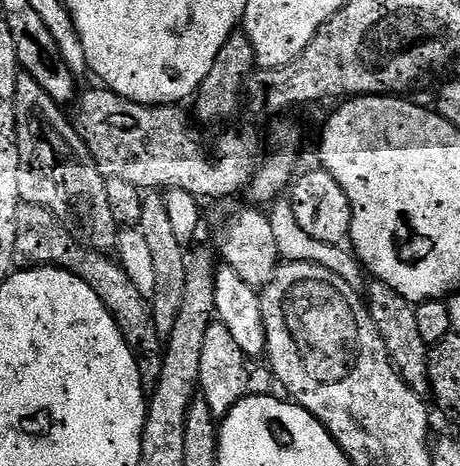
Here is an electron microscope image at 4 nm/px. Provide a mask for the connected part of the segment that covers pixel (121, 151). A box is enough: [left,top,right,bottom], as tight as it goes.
[75,87,263,201]

